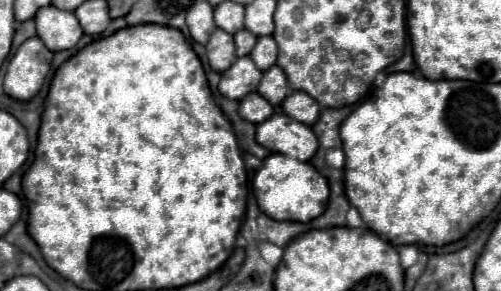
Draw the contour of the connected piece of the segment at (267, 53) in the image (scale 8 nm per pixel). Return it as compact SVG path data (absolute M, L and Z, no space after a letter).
M271 35L259 37L257 45L249 53L249 57L255 61L255 65L261 71L267 71L271 65L275 65L275 59L277 59L277 43L275 43L275 39Z

